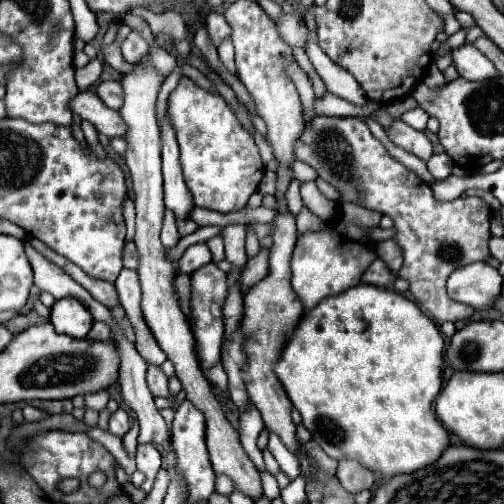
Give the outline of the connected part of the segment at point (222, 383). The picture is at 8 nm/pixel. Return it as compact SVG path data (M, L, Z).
M218 365L216 369L208 369L208 379L210 381L214 381L220 389L228 389L228 377L226 377L226 373L224 373L224 369Z

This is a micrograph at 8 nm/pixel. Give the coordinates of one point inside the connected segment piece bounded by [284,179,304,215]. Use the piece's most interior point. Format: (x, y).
(293, 200)

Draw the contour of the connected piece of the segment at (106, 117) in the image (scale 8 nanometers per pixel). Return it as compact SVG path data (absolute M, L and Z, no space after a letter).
M80 91L72 101L70 109L78 113L82 119L88 119L98 133L106 137L124 137L128 133L128 125L124 125L124 119L118 111L106 107L102 99L94 91Z

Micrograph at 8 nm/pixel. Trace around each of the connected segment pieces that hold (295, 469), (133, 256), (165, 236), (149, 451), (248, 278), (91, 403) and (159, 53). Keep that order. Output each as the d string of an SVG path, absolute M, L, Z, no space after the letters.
M270 433L268 449L272 451L272 455L274 455L274 459L278 461L280 469L282 469L284 473L288 473L288 477L290 477L290 479L296 479L296 477L300 475L300 467L298 467L296 455L294 455L294 453L290 453L274 433Z
M126 241L126 247L124 247L124 267L136 271L138 269L138 261L140 261L140 257L138 257L136 245L132 241Z
M168 209L164 211L164 221L162 221L160 237L162 237L162 245L164 247L174 247L178 243L178 239L180 239L178 229L176 229L176 221L172 217L172 211L168 211Z
M140 445L138 453L136 453L136 467L138 467L138 471L142 471L146 475L146 481L144 481L142 489L146 493L150 493L150 489L154 485L154 479L156 479L156 473L160 469L158 449L154 445Z
M262 247L256 257L248 259L246 271L244 271L242 277L240 277L240 283L246 285L246 287L252 287L252 285L256 285L258 281L262 281L262 279L268 275L268 271L270 271L268 257L270 257L270 255L268 255L268 249Z
M94 391L94 393L86 393L84 399L86 399L86 407L90 409L96 409L96 411L102 411L108 403L108 393L106 391Z
M153 49L151 51L152 63L167 77L176 67L176 58L164 50Z

